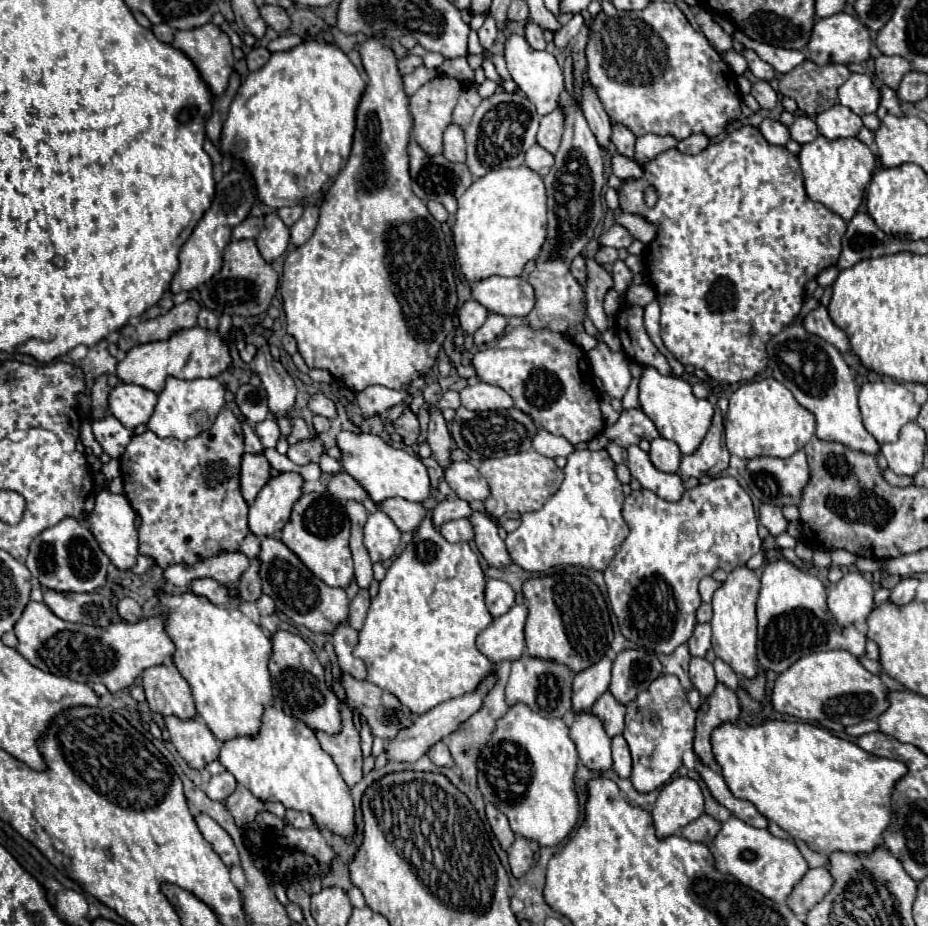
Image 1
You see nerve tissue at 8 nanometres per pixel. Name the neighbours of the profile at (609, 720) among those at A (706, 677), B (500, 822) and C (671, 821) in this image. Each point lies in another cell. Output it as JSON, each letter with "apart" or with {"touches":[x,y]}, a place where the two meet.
{"A":"apart","B":"apart","C":"apart"}

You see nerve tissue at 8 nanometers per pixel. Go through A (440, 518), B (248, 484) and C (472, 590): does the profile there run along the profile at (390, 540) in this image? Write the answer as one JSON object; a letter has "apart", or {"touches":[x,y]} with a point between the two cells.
{"A":"apart","B":"apart","C":{"touches":[394,556]}}

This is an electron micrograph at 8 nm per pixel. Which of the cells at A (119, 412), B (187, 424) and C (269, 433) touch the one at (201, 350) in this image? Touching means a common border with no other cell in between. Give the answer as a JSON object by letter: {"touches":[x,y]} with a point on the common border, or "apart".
{"A":{"touches":[141,386]},"B":{"touches":[185,379]},"C":"apart"}

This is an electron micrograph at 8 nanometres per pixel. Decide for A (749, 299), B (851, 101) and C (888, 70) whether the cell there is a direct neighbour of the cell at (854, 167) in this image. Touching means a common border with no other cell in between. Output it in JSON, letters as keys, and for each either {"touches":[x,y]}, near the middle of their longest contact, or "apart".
{"A":{"touches":[812,199]},"B":"apart","C":"apart"}

